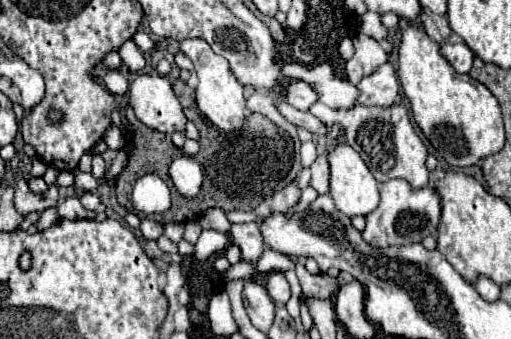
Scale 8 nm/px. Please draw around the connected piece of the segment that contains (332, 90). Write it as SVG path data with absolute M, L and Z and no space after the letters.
M283 62L281 65L281 75L287 77L302 77L308 81L322 103L334 109L352 109L356 105L358 89L348 83L346 79L338 79L334 75L334 69L330 63L322 63L316 67L307 67L297 62Z

